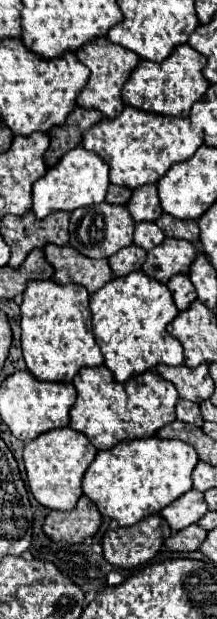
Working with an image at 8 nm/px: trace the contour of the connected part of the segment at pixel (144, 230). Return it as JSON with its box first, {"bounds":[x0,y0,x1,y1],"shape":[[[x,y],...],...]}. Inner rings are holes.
{"bounds":[133,223,165,249],"shape":[[[137,223],[135,225],[135,239],[133,243],[143,247],[143,249],[153,249],[155,245],[159,245],[165,239],[163,231],[155,225],[155,223]]]}

